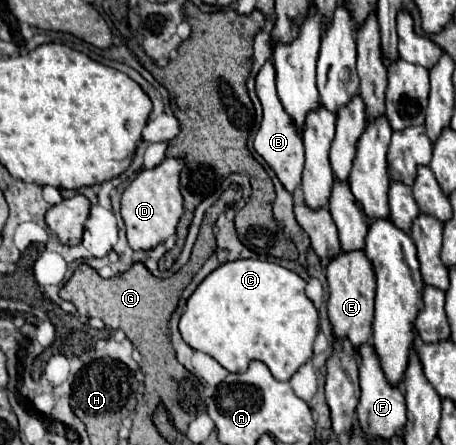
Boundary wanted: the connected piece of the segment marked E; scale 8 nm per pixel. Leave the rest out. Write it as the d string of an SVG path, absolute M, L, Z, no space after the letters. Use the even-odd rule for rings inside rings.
M364 250L340 252L326 266L326 278L330 284L328 298L328 318L334 328L334 336L346 336L354 348L372 340L372 314L374 314L374 292L376 292L376 276L372 262L366 258Z

